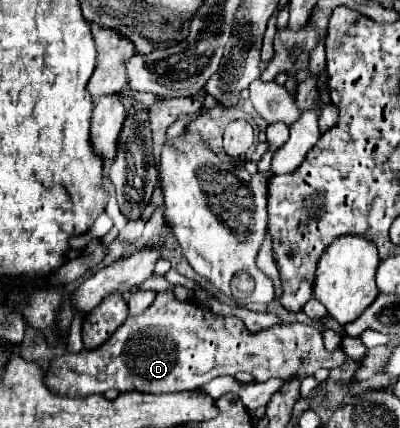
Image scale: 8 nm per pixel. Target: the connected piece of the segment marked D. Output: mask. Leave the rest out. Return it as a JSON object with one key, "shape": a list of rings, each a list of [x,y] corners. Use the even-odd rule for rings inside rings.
{"shape":[[[172,291],[156,293],[154,303],[146,309],[146,313],[138,317],[128,317],[126,323],[98,349],[82,349],[80,353],[66,353],[52,361],[52,367],[46,371],[46,385],[60,395],[68,397],[84,397],[92,393],[106,393],[108,389],[124,391],[140,391],[140,393],[176,393],[196,389],[216,377],[234,375],[238,371],[246,371],[256,377],[256,381],[268,381],[272,377],[286,379],[288,377],[308,377],[316,373],[320,367],[334,369],[342,367],[346,361],[346,353],[342,347],[336,351],[328,351],[324,347],[324,335],[316,325],[306,323],[282,323],[256,333],[250,333],[238,317],[220,317],[200,307],[196,301],[176,301]]]}

